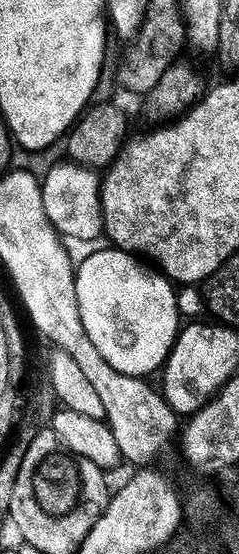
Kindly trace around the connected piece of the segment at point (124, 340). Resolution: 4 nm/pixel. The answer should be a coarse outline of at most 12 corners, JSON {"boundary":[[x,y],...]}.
{"boundary":[[121,248],[77,263],[78,312],[112,368],[165,363],[175,287]]}

